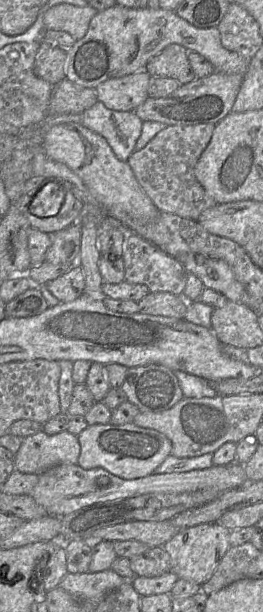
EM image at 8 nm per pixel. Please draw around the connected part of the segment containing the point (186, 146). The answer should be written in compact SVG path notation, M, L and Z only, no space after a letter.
M213 123L168 125L144 148L133 151L128 158L127 162L141 188L160 212L197 221L204 210L217 204L195 177L195 166L209 144L214 129Z

